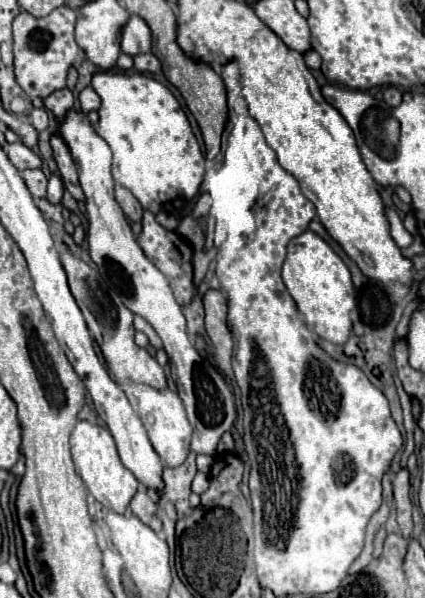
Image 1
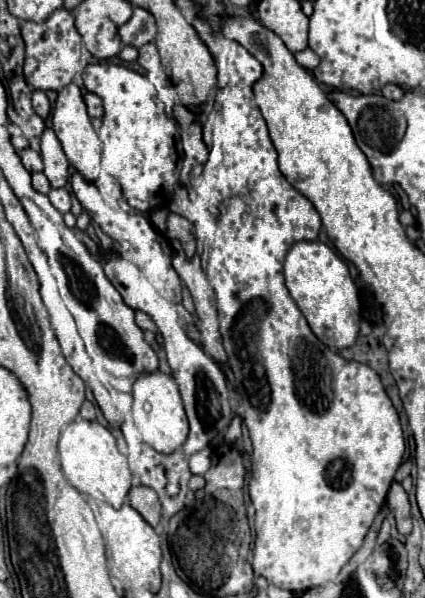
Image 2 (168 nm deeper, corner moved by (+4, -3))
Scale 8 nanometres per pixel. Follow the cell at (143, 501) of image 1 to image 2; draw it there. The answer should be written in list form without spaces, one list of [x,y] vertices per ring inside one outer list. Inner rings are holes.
[[[136,486],[130,490],[128,498],[130,504],[134,504],[134,508],[138,508],[138,512],[146,516],[146,520],[150,520],[150,526],[156,526],[160,522],[160,500],[152,488]]]

